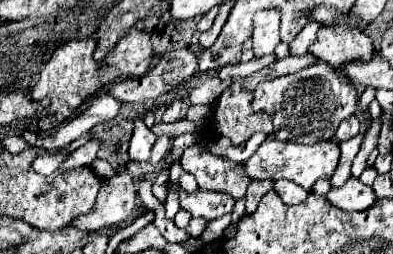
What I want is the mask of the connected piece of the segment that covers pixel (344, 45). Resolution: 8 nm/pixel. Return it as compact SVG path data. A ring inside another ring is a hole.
M323 26L317 40L309 46L309 52L331 66L359 58L371 60L371 56L375 56L371 36L363 30L347 30L341 26Z

